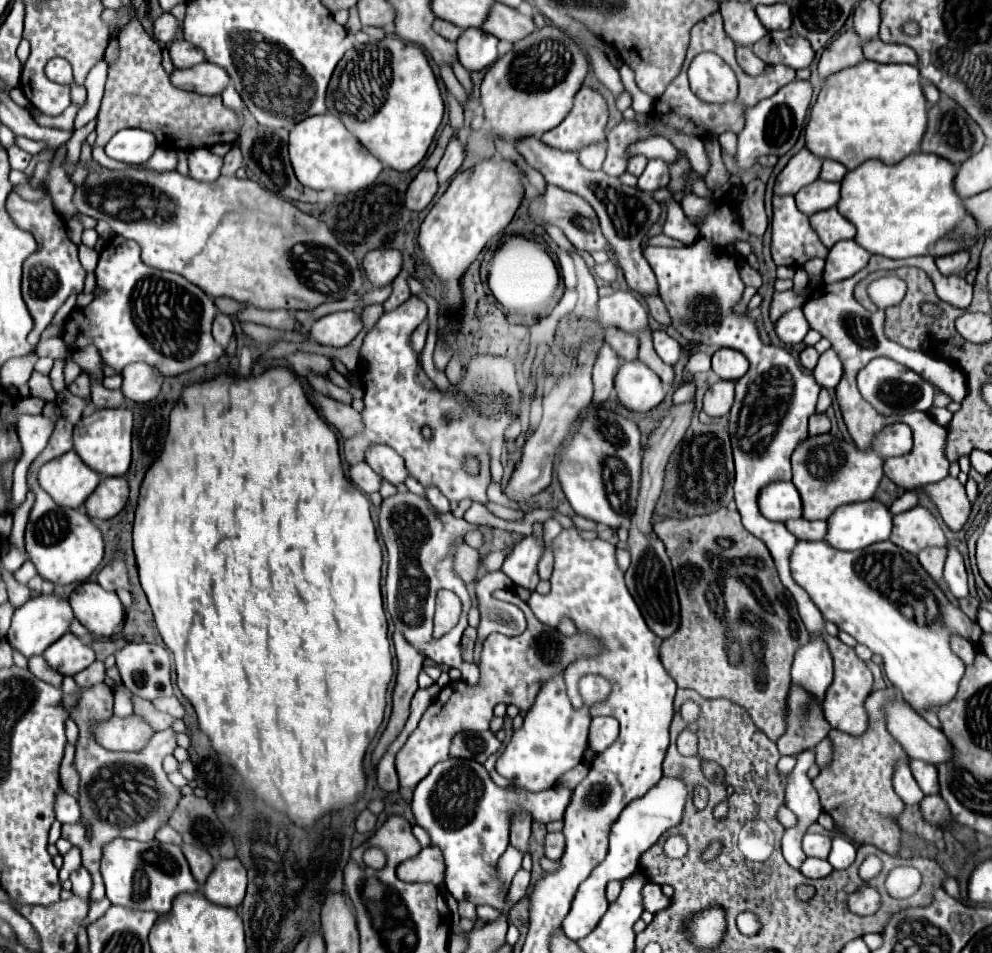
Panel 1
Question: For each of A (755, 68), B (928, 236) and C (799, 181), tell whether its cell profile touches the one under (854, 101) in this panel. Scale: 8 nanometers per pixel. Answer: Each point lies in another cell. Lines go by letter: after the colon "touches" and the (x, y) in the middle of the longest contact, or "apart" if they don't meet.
A: apart
B: touches (882, 161)
C: touches (814, 152)

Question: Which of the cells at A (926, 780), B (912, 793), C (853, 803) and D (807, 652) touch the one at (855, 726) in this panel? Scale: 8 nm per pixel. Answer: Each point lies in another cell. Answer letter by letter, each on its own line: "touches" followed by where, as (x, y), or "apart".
A: apart
B: apart
C: touches (866, 716)
D: touches (832, 666)

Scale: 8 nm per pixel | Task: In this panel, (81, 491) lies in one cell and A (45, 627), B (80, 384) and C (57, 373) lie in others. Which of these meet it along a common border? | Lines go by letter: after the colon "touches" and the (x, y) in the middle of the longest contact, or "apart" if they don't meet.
A: apart
B: apart
C: apart

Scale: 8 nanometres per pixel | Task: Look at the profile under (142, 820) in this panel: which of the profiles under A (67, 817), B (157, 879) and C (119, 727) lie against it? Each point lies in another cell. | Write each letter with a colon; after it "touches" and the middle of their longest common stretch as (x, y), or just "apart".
A: touches (80, 816)
B: touches (102, 850)
C: touches (118, 751)

